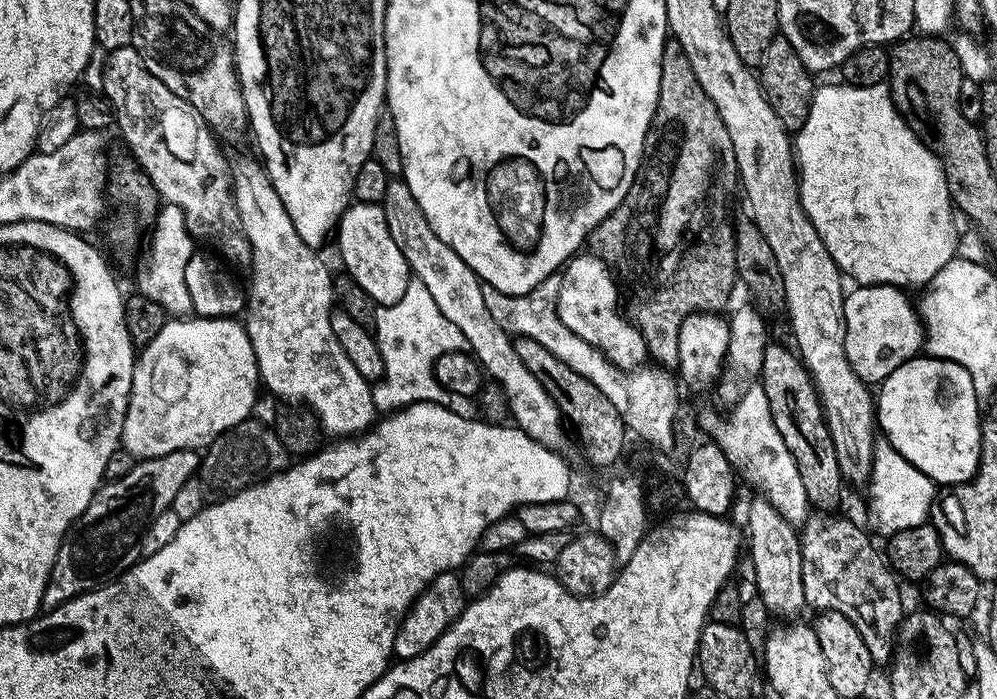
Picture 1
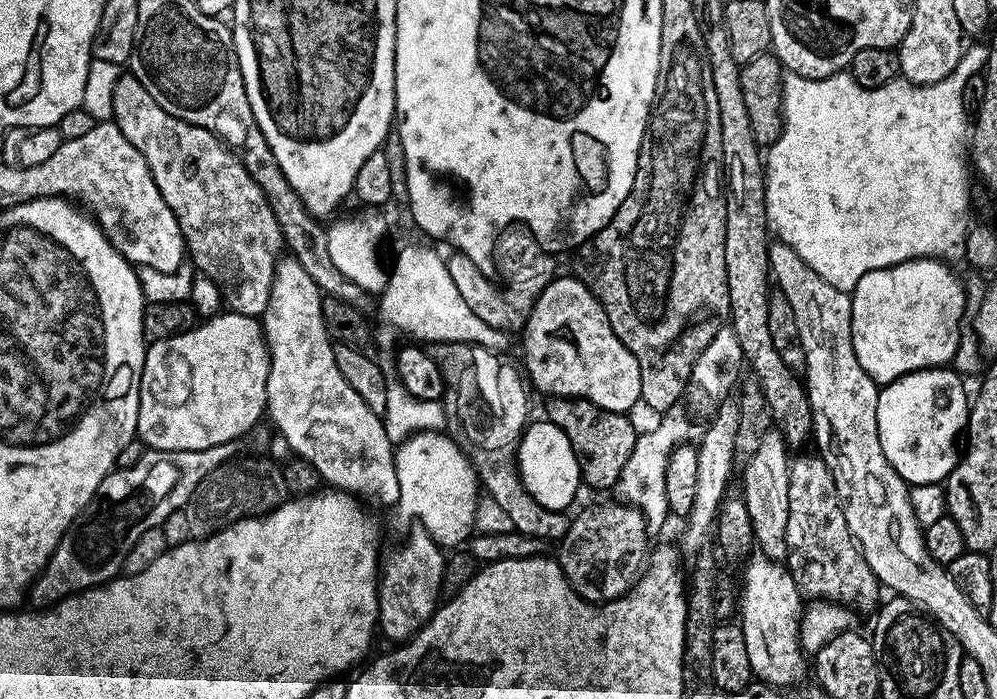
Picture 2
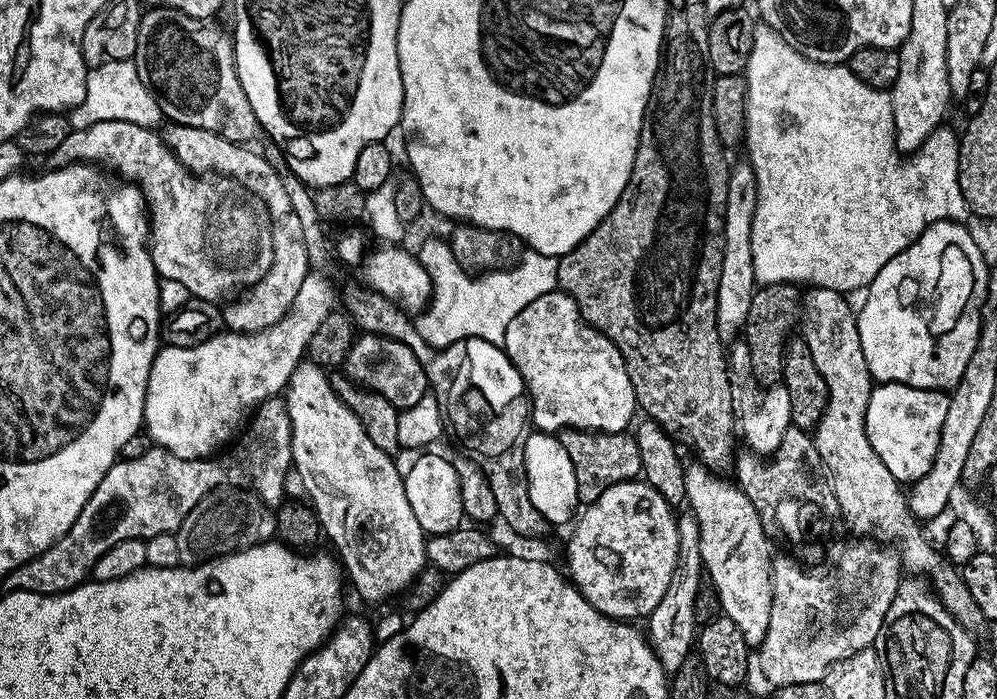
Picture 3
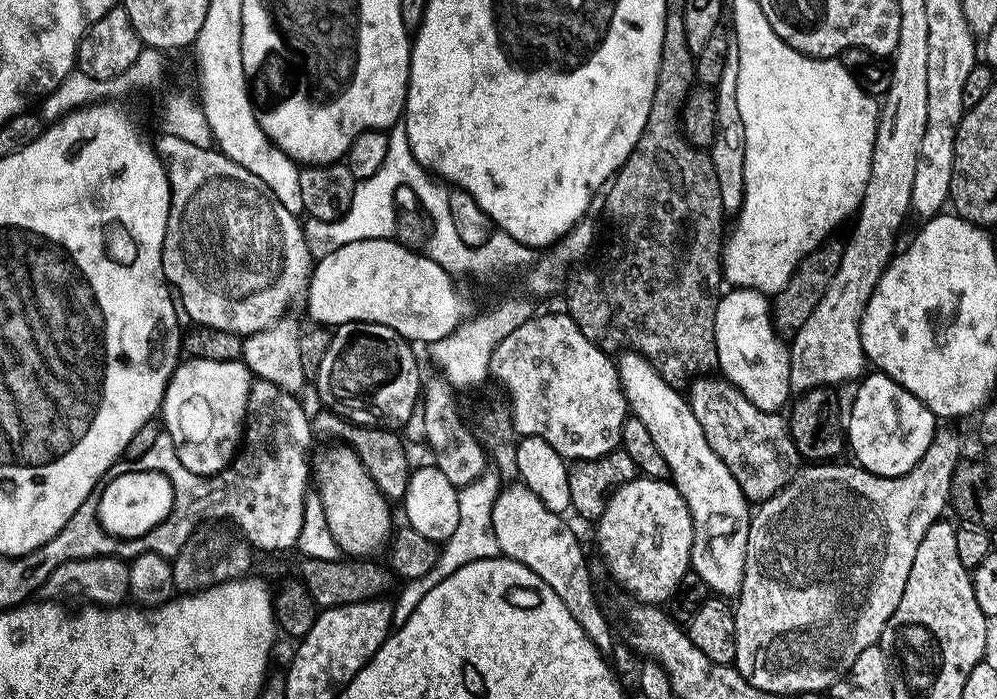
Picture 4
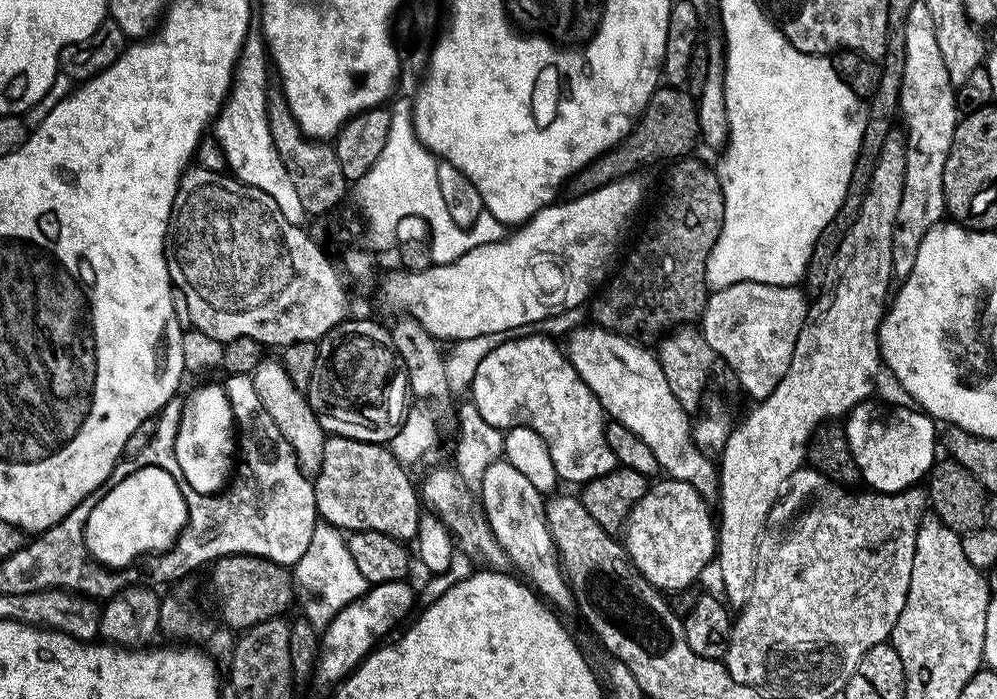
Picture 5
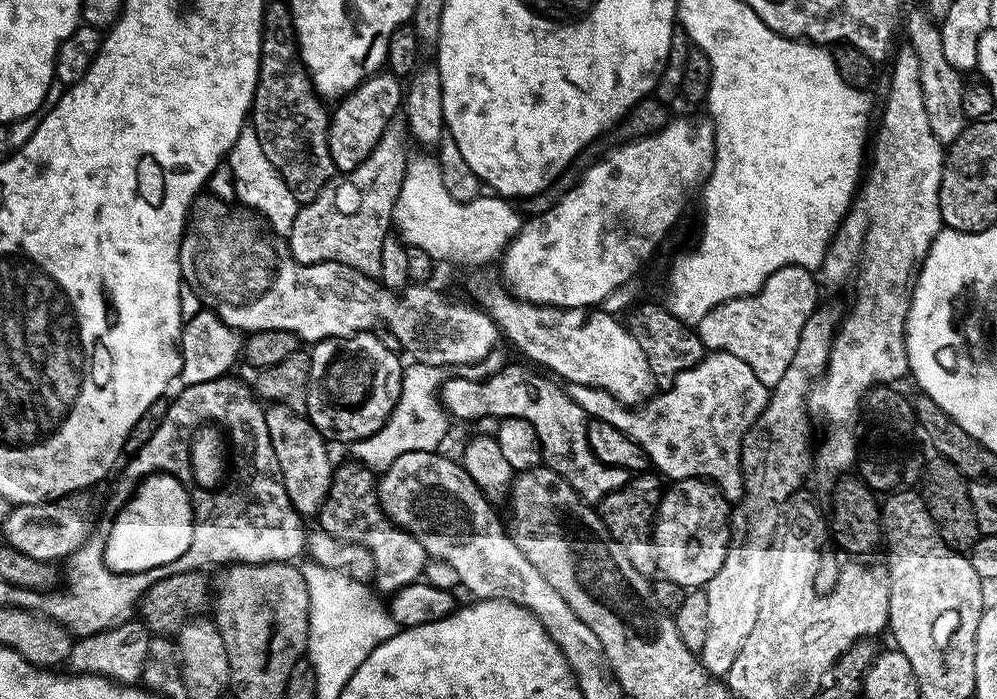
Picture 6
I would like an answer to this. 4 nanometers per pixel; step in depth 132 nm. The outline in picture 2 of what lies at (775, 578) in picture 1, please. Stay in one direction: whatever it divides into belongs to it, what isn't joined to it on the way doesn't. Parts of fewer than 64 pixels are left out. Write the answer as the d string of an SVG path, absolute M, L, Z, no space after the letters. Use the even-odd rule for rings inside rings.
M772 430L763 438L762 446L743 465L742 495L750 510L755 547L770 560L783 561L788 555L786 522L790 518L790 449L779 431Z

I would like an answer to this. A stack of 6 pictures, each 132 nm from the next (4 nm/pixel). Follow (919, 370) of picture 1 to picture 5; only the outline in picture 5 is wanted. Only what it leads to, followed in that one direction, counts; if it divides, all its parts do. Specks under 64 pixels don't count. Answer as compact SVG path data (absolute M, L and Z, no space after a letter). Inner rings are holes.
M865 402L852 409L843 425L852 457L860 471L860 480L868 483L865 485L874 492L905 492L919 485L937 463L937 421L916 406L879 408L872 403Z

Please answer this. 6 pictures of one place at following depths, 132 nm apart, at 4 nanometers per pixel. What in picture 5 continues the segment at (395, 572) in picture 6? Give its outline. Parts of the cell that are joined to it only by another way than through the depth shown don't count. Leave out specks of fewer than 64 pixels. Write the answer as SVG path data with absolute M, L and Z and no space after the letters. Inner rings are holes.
M329 435L324 442L324 465L314 476L316 515L325 524L333 524L345 533L374 530L390 534L390 538L405 542L415 541L422 515L422 501L417 485L408 477L409 469L396 459L391 447L367 444L345 436Z

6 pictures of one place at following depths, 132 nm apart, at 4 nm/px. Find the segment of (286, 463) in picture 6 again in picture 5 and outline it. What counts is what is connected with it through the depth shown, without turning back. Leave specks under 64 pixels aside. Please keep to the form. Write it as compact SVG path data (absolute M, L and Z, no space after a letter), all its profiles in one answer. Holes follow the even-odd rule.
M265 358L251 375L262 404L266 406L266 411L272 415L286 440L290 442L300 463L300 469L309 474L319 472L320 467L324 465L326 433L324 427L316 421L314 410L308 404L307 395L296 388L290 374L286 372L279 359Z

